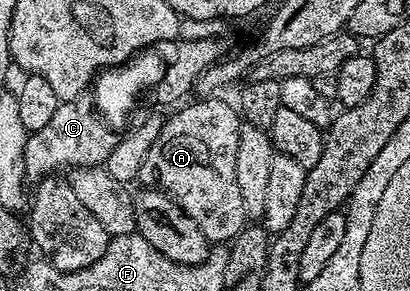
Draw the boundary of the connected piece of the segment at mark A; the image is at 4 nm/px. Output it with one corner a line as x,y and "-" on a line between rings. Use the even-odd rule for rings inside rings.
200,98
197,104
188,104
181,112
167,117
150,153
150,164
160,175
163,191
180,203
182,208
198,222
204,235
212,242
228,242
246,227
246,213
242,202
242,190
238,190
238,173
234,166
238,162
238,134
242,116
220,98

